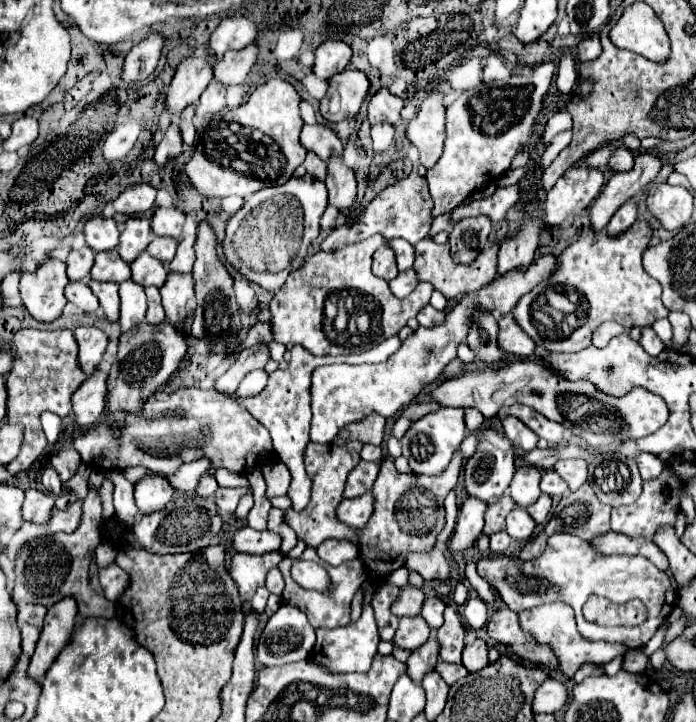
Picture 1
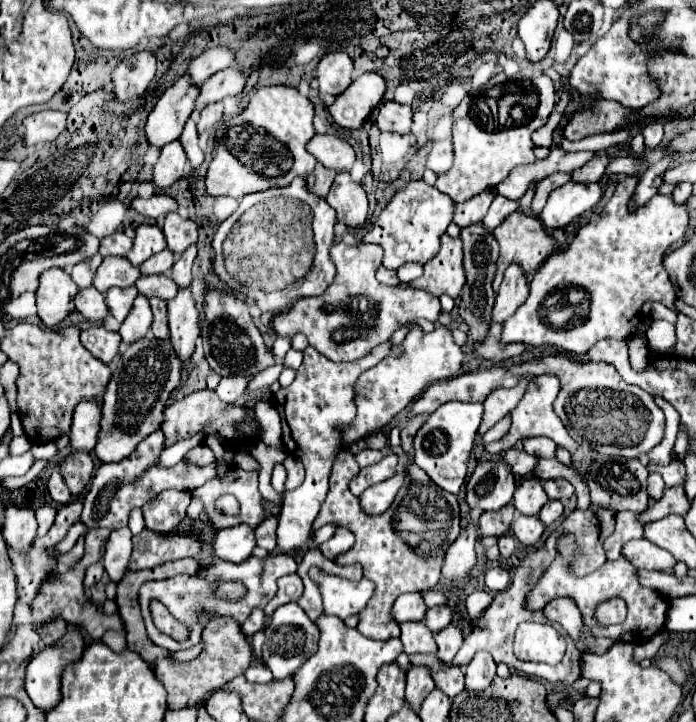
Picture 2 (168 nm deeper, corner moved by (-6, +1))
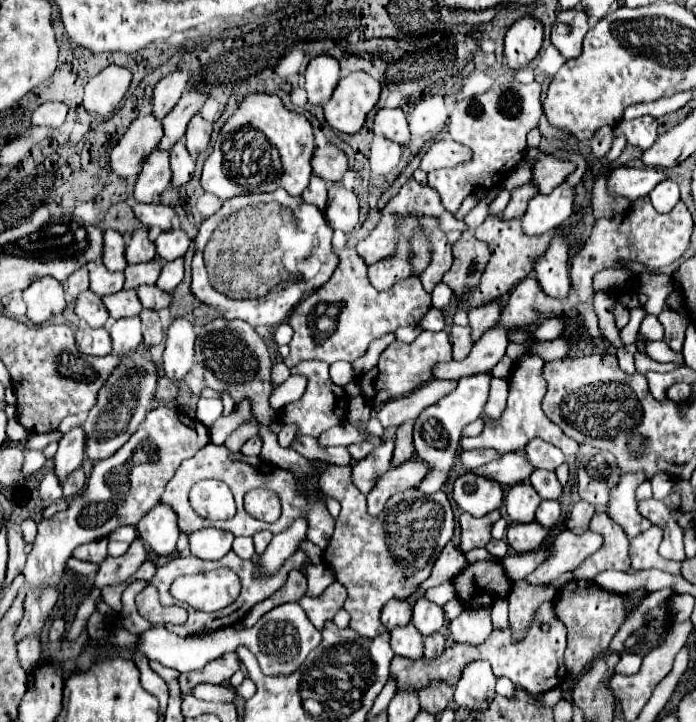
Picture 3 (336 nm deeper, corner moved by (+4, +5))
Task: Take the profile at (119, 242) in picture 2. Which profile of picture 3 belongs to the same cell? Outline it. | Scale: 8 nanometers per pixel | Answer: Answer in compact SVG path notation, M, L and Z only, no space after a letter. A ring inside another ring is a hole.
M116 230L104 232L104 266L110 272L124 272L126 260L124 260L124 238Z

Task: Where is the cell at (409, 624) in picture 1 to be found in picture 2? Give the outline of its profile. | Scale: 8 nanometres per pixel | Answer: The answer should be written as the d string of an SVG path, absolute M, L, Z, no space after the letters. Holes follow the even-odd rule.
M402 622L400 630L402 630L400 640L404 644L406 654L414 654L414 652L436 654L436 642L432 638L430 628L426 628L424 622Z

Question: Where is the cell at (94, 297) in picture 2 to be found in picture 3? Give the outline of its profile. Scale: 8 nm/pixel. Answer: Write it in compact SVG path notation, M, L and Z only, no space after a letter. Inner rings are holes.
M86 290L78 296L76 300L76 314L80 320L84 320L90 328L102 328L108 320L108 310L102 302L100 296L96 296L94 292Z

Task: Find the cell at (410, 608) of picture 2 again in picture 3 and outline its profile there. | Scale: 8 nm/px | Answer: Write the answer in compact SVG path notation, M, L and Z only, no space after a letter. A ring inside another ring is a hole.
M390 600L382 608L382 624L386 626L386 630L406 626L410 618L412 618L412 606L406 600Z

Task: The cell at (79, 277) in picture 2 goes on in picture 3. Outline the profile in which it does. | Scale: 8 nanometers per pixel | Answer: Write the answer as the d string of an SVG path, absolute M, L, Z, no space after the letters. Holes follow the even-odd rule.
M82 266L80 270L76 270L70 278L68 278L68 296L72 302L76 302L76 296L82 292L82 290L88 290L88 270L86 266Z

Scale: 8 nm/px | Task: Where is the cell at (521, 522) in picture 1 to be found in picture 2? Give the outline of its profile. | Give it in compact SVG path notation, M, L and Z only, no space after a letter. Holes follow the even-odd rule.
M516 516L514 524L512 524L512 532L514 536L526 544L526 546L532 546L540 540L542 532L544 532L544 524L536 518L536 516Z

